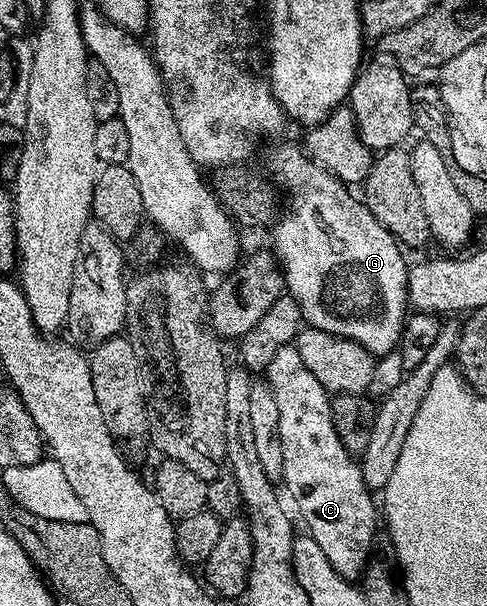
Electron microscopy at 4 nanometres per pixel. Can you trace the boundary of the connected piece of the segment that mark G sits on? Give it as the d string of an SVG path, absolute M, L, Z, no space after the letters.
M284 144L281 148L274 149L268 156L268 172L267 175L270 177L271 183L277 189L283 190L285 188L288 191L288 209L285 212L283 209L282 215L270 228L270 233L272 232L272 245L270 245L270 248L280 262L287 295L292 296L300 307L303 323L309 328L317 328L326 334L334 334L344 340L358 342L360 348L364 348L377 358L383 358L387 352L395 353L400 342L400 336L404 333L404 321L410 315L410 305L408 303L409 265L404 264L403 254L405 255L405 253L402 251L400 241L393 238L390 230L386 230L386 226L382 226L382 222L378 222L378 218L374 218L374 214L370 214L370 210L364 204L363 199L357 193L355 196L352 193L355 191L349 185L343 184L337 176L330 174L322 165L317 164L303 147L297 146L295 148L292 144Z

